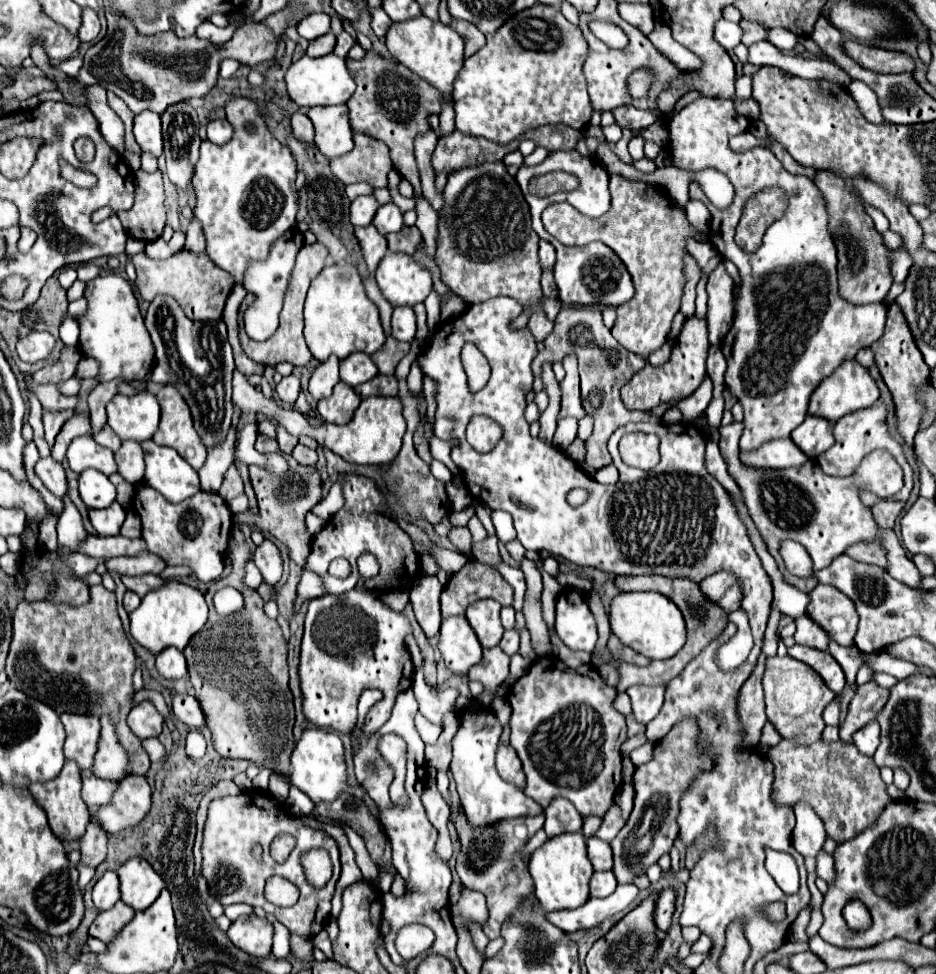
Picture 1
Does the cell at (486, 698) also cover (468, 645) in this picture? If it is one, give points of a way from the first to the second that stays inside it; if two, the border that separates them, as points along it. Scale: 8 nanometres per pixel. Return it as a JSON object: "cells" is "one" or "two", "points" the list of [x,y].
{"cells":"two","points":[[467,675],[468,672],[476,664],[479,664],[482,661],[483,649]]}

